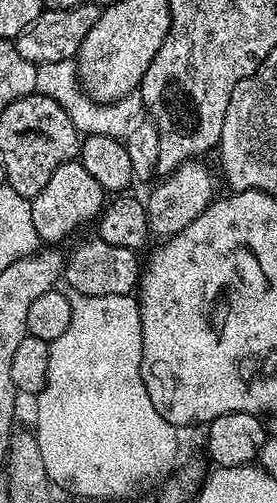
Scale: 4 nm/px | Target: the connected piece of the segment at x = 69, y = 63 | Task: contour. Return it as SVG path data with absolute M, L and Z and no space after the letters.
M65 59L64 62L48 62L38 65L35 91L58 102L71 119L81 135L108 134L124 140L133 124L144 114L145 104L141 93L130 92L122 99L112 103L99 103L83 91L78 78L77 61Z

